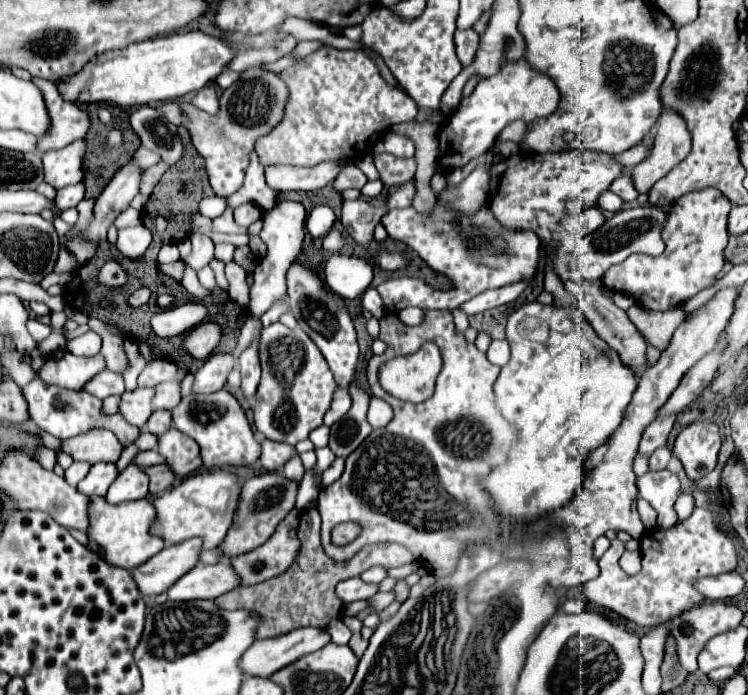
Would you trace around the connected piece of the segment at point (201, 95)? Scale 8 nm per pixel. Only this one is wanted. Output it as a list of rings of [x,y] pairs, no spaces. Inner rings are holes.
[[[210,81],[204,89],[200,89],[192,97],[192,105],[206,111],[206,113],[210,113],[210,115],[218,115],[220,101],[218,101],[218,91],[216,91],[216,81]]]

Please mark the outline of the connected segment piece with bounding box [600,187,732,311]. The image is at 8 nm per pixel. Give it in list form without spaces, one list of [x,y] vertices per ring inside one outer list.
[[[712,187],[686,193],[684,197],[680,197],[674,203],[674,207],[668,215],[668,221],[662,229],[662,239],[666,243],[666,251],[660,257],[650,257],[650,255],[640,255],[640,253],[628,257],[624,263],[614,265],[612,269],[608,269],[608,273],[604,273],[604,277],[600,279],[602,285],[610,291],[628,293],[638,301],[638,305],[642,305],[646,309],[654,309],[654,311],[668,311],[668,309],[674,309],[674,307],[686,303],[692,295],[710,287],[716,281],[716,275],[724,267],[724,247],[728,245],[730,207],[732,207],[732,203],[728,201],[728,197]]]

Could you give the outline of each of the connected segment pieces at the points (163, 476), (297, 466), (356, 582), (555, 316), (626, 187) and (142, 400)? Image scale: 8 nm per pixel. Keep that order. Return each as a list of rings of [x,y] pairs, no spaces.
[[[168,465],[146,467],[146,473],[150,477],[150,493],[156,497],[162,495],[166,489],[170,489],[172,483],[176,481],[176,475],[172,473],[172,469]]]
[[[292,457],[292,461],[288,461],[288,465],[284,467],[284,477],[288,477],[290,481],[302,481],[304,477],[304,467],[300,463],[300,457]]]
[[[352,577],[352,579],[346,579],[346,581],[340,581],[336,585],[336,595],[344,601],[344,603],[350,603],[350,601],[360,601],[360,599],[370,599],[378,593],[378,585],[374,583],[366,583],[362,581],[360,577]]]
[[[528,303],[508,317],[506,339],[512,347],[510,361],[494,385],[498,405],[508,421],[518,427],[518,441],[512,447],[506,465],[496,467],[482,479],[484,489],[494,501],[494,509],[514,521],[530,521],[548,509],[566,505],[582,481],[584,457],[596,445],[602,445],[622,421],[622,411],[638,387],[636,371],[624,365],[608,345],[594,333],[578,307],[558,309],[554,305]]]
[[[626,169],[624,177],[618,177],[618,179],[612,183],[612,189],[610,189],[610,191],[614,191],[614,193],[616,193],[618,197],[622,197],[626,203],[632,203],[632,201],[636,201],[638,193],[636,193],[636,189],[634,189],[634,185],[632,185],[630,169]]]
[[[136,389],[132,393],[124,393],[122,395],[122,403],[120,403],[120,413],[124,413],[126,421],[136,425],[136,427],[144,427],[148,417],[152,415],[152,399],[154,399],[154,389]]]

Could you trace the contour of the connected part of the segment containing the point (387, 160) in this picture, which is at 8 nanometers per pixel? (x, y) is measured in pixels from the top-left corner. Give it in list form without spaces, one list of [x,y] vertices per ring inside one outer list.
[[[374,153],[374,163],[380,173],[380,181],[384,187],[396,187],[410,179],[414,179],[416,173],[416,161],[412,159],[400,159],[392,157],[390,153]]]

